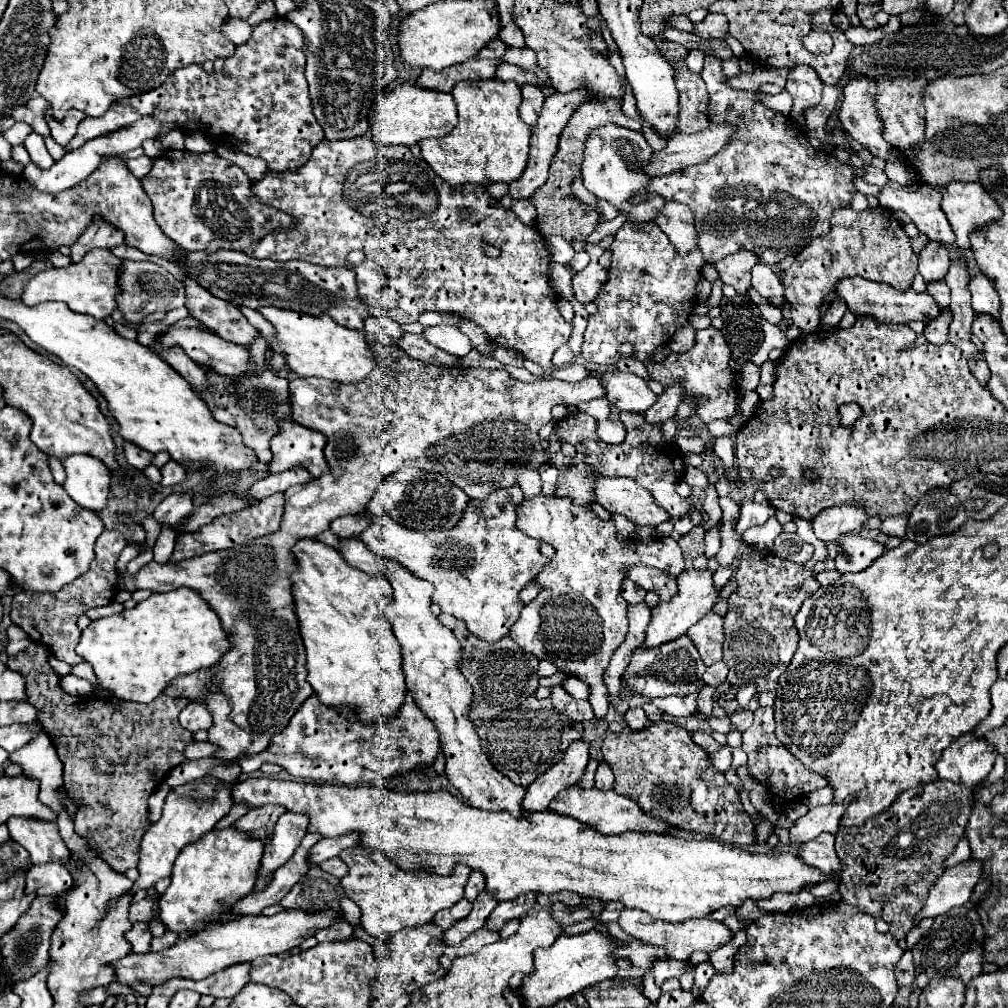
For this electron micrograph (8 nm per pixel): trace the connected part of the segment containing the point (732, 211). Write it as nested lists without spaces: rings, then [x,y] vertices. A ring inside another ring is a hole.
[[[706,56],[704,62],[704,82],[710,92],[710,118],[712,122],[730,120],[738,124],[738,130],[732,142],[718,152],[712,160],[702,162],[698,166],[690,166],[678,172],[670,172],[666,176],[658,176],[650,182],[650,192],[664,196],[666,200],[682,202],[690,206],[698,226],[698,246],[706,258],[706,262],[718,262],[724,256],[746,248],[760,256],[766,264],[774,266],[786,256],[798,254],[810,240],[830,232],[830,218],[838,208],[850,208],[854,196],[854,168],[848,162],[840,162],[834,154],[814,148],[806,132],[792,126],[792,120],[780,112],[774,112],[762,106],[756,96],[760,92],[734,90],[728,86],[728,78],[722,72],[722,60],[716,56]]]

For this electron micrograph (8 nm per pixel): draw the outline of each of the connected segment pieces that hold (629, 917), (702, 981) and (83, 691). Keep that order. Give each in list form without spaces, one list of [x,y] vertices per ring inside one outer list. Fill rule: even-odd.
[[[626,908],[626,910],[620,912],[618,924],[632,938],[638,938],[638,940],[642,940],[650,946],[664,948],[664,952],[674,960],[688,960],[694,950],[704,950],[704,952],[718,950],[722,944],[732,940],[732,932],[722,922],[716,922],[712,918],[692,918],[692,920],[670,924],[670,922],[664,922],[664,920],[654,920],[652,916],[648,916],[642,910]]]
[[[708,960],[700,962],[696,966],[696,980],[694,980],[694,988],[692,988],[694,998],[700,998],[700,992],[702,992],[702,988],[706,988],[706,984],[708,984],[712,974],[714,974],[714,966]]]
[[[72,674],[60,676],[60,688],[66,694],[72,694],[72,696],[88,696],[88,694],[92,694],[92,684],[82,680],[82,678],[76,678]]]

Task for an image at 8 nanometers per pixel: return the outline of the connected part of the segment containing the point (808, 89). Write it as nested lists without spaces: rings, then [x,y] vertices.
[[[808,64],[796,66],[786,82],[786,92],[792,96],[792,112],[790,116],[798,122],[802,122],[802,112],[820,104],[820,92],[822,92],[822,80],[816,74],[816,70]]]

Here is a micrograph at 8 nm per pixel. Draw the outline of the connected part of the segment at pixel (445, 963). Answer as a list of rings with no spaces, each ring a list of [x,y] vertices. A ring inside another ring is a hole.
[[[480,928],[480,930],[472,932],[460,946],[446,948],[444,956],[440,958],[440,966],[446,968],[446,970],[450,970],[452,960],[448,960],[448,958],[456,958],[456,956],[464,956],[464,954],[474,954],[474,952],[478,952],[480,948],[484,948],[484,946],[488,946],[488,944],[494,944],[494,942],[498,942],[498,940],[500,940],[498,932],[490,932],[490,930],[486,930],[486,928]]]

